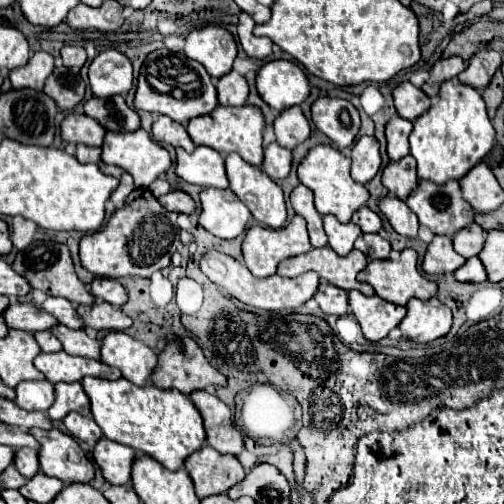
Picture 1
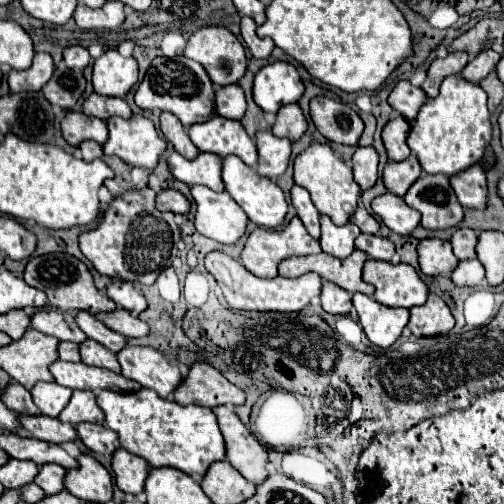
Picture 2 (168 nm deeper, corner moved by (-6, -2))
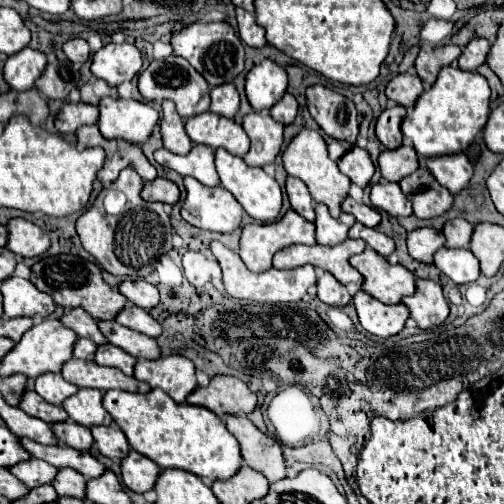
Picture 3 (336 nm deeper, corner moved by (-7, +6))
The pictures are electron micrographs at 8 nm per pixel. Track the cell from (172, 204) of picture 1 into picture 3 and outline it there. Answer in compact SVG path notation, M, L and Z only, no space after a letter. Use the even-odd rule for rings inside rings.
M156 178L152 182L144 184L142 198L148 202L166 202L166 204L176 204L180 200L180 190L174 182L166 178Z

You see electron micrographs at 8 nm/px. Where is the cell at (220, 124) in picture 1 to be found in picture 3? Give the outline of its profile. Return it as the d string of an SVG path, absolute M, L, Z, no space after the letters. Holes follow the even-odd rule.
M204 112L186 120L186 132L194 144L226 148L230 154L244 156L250 148L248 134L240 124L214 112Z

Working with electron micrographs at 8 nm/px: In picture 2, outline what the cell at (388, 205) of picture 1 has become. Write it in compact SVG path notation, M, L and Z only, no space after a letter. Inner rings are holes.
M385 192L371 202L373 212L397 234L411 234L419 226L419 212L409 208L399 196Z

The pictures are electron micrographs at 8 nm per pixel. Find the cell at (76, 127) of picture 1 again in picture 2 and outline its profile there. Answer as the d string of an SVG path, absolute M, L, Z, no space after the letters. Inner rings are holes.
M67 112L61 120L61 132L71 146L79 146L83 140L95 140L99 144L107 140L107 124L83 112Z

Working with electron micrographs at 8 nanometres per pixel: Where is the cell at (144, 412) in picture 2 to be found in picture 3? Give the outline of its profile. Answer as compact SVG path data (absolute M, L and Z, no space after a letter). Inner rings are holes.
M152 388L146 394L124 390L104 392L104 408L126 434L130 446L154 460L160 468L182 468L200 476L206 484L218 478L230 478L242 464L236 438L226 430L224 422L208 408L176 404L168 394Z

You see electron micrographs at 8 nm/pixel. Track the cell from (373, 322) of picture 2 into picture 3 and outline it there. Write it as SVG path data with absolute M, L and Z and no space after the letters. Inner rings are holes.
M362 290L354 294L354 306L362 328L378 338L390 338L398 334L408 320L408 308L402 302L394 306L382 304Z

